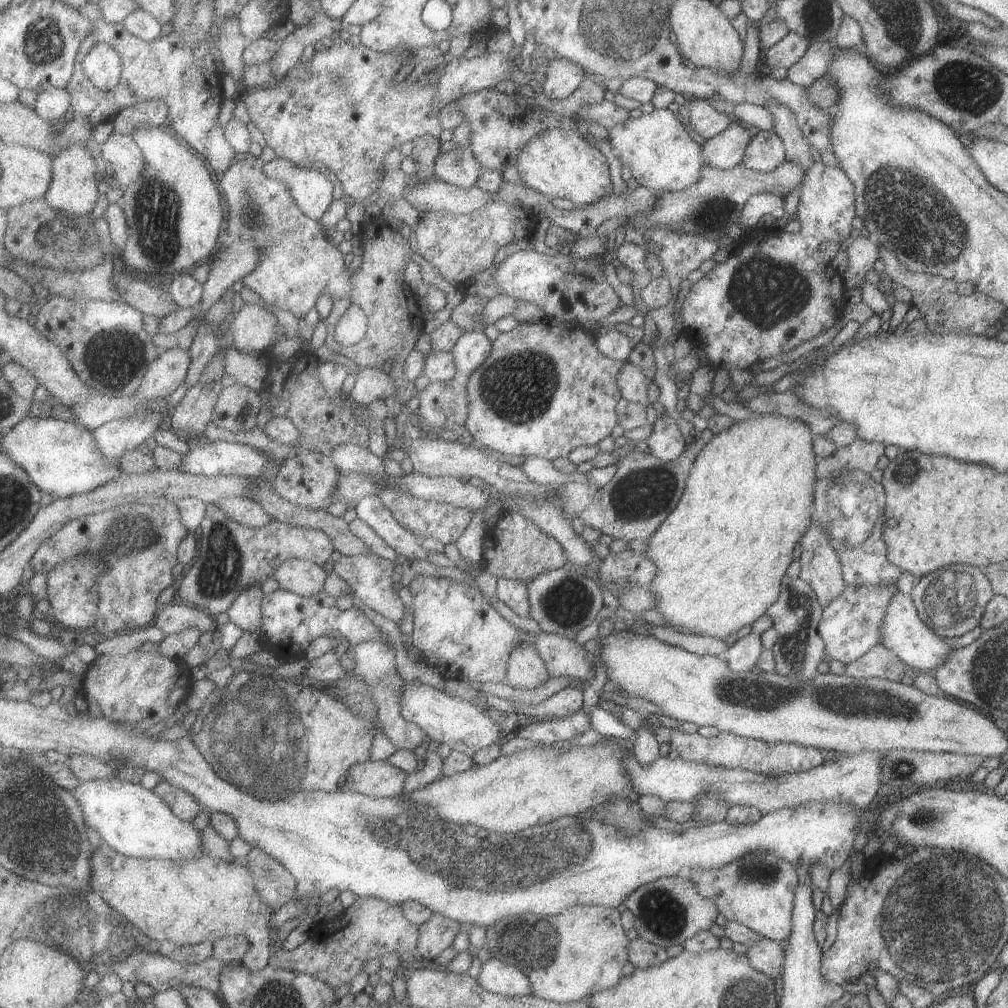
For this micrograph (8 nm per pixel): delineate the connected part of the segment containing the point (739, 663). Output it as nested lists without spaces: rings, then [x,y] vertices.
[[[750,632],[748,635],[738,638],[738,640],[723,654],[728,668],[734,674],[752,671],[757,666],[757,660],[765,648],[762,646],[760,634]]]

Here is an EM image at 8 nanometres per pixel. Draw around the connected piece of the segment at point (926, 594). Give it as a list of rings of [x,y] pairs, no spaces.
[[[952,563],[917,579],[909,595],[914,600],[921,620],[944,639],[958,638],[979,626],[984,608],[995,594],[983,569]]]

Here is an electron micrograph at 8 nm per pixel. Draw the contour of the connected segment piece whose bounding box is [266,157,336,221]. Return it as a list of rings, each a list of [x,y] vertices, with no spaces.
[[[276,157],[266,165],[266,172],[288,184],[300,208],[314,220],[321,221],[336,200],[336,186],[317,169],[302,168],[290,159]]]

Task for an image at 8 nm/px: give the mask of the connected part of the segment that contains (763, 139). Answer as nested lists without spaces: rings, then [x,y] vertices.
[[[759,131],[750,138],[743,164],[755,171],[770,172],[786,161],[786,151],[782,139],[774,131]]]

